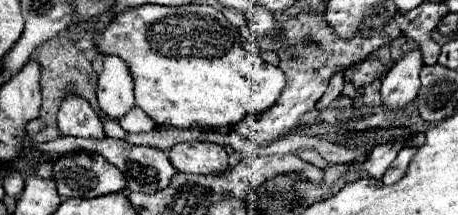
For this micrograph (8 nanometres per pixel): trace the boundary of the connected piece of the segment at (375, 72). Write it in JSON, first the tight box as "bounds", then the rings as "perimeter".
{"bounds":[345,60,381,86],"perimeter":[[[367,60],[363,64],[355,64],[345,70],[345,80],[351,80],[355,86],[363,86],[373,82],[381,74],[381,64],[375,60]]]}

